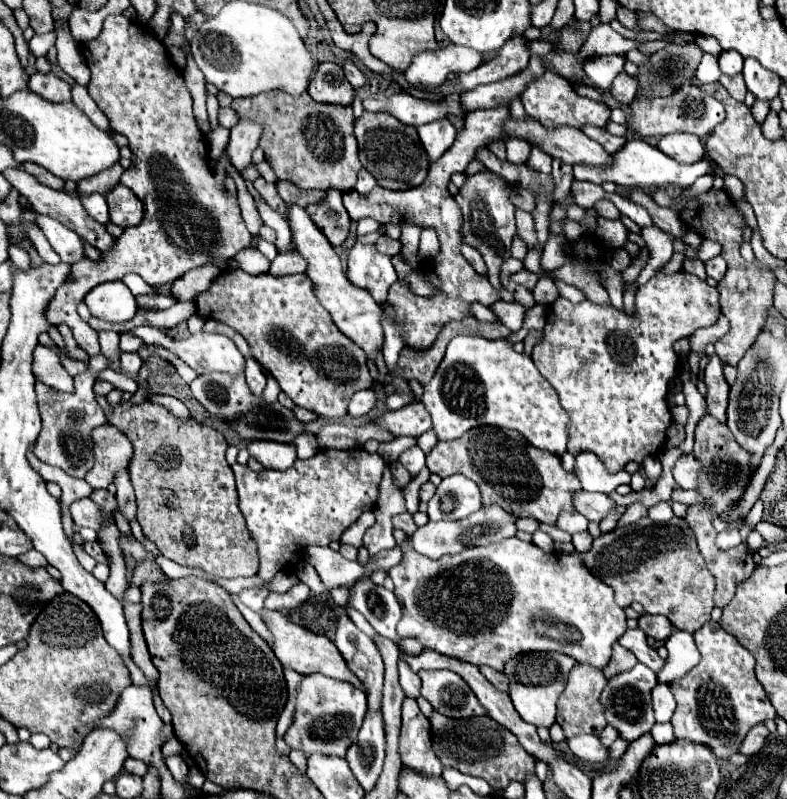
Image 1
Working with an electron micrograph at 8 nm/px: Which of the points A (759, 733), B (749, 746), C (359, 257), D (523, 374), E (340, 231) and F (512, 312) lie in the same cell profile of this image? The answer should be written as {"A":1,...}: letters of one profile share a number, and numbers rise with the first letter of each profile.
{"A":1,"B":1,"C":2,"D":3,"E":4,"F":5}

